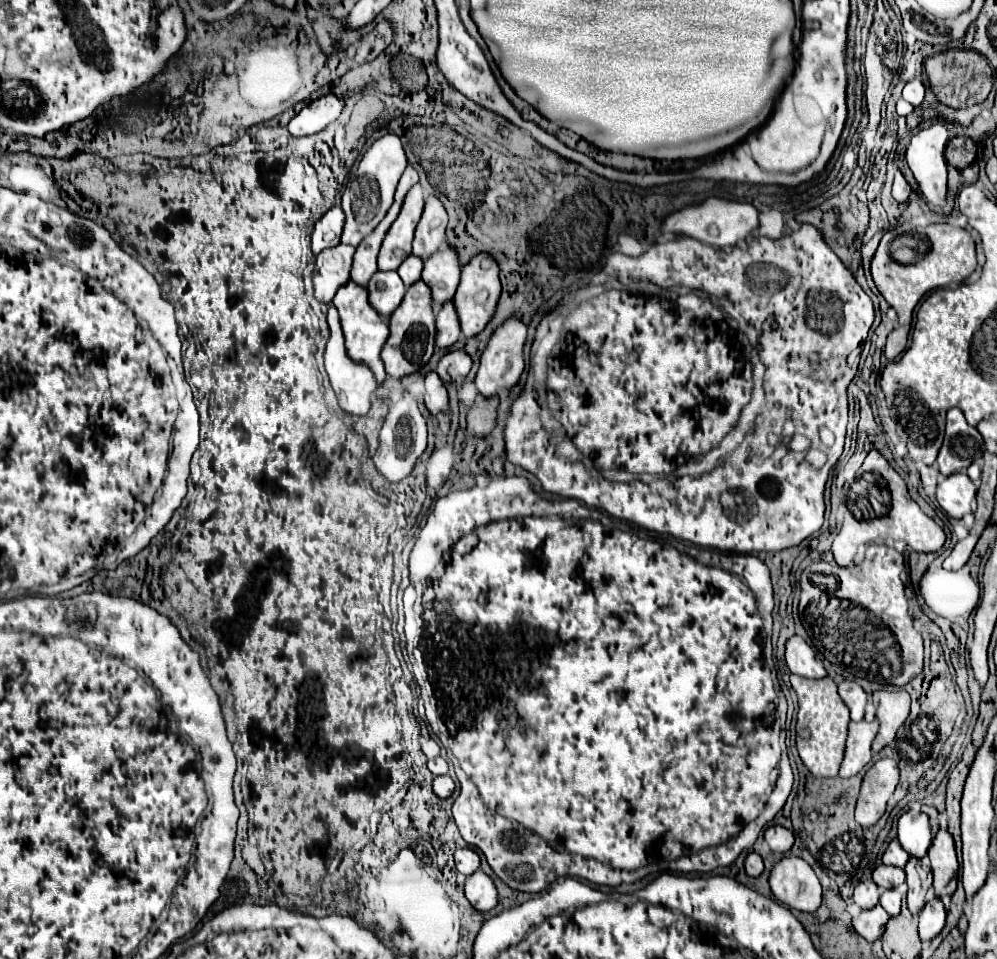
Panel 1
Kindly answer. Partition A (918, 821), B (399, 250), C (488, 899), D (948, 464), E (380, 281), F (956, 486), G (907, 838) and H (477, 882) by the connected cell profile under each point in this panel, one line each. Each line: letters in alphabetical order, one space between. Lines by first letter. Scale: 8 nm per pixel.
A G
B
C H
D
E
F

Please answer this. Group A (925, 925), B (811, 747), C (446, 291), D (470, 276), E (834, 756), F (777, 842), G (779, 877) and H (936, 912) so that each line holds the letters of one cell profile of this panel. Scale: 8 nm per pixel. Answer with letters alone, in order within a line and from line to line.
A H
B E
C
D
F
G

